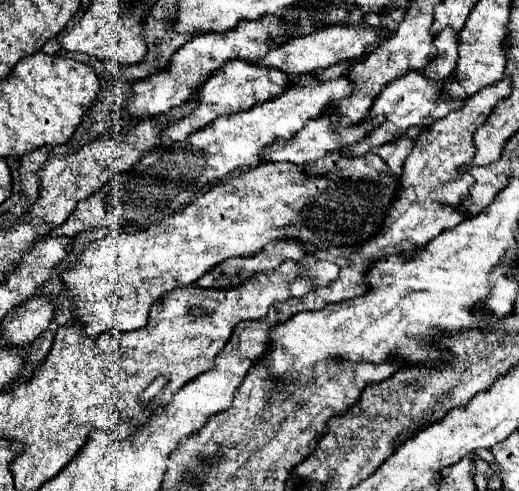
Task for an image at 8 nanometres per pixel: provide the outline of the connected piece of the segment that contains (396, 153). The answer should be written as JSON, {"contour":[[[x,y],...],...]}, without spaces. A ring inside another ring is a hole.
{"contour":[[[402,133],[396,141],[386,143],[382,147],[372,147],[370,151],[376,153],[376,155],[380,155],[380,159],[384,159],[384,163],[388,165],[388,171],[392,171],[392,175],[400,177],[404,159],[412,151],[412,147],[414,147],[414,139],[410,139],[408,133]]]}

